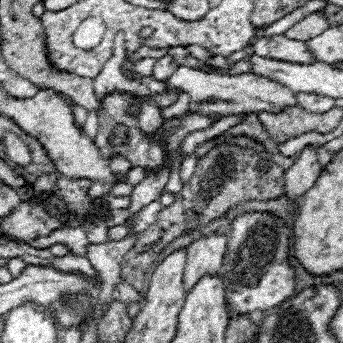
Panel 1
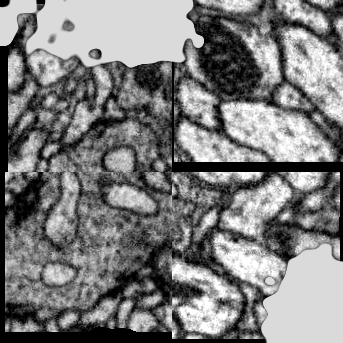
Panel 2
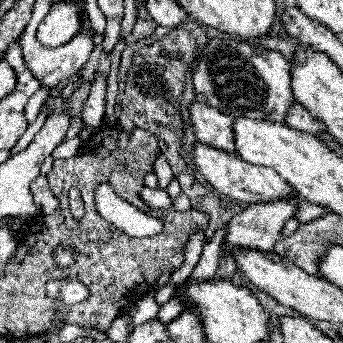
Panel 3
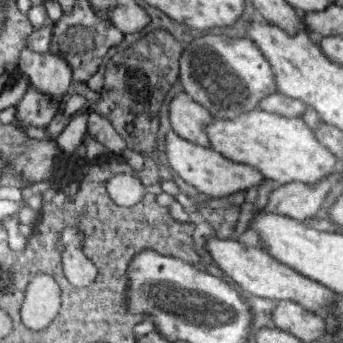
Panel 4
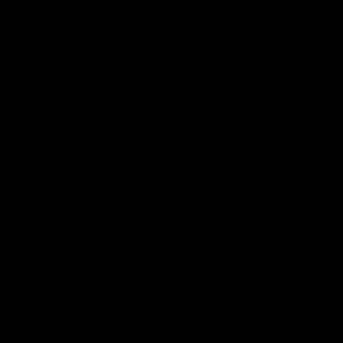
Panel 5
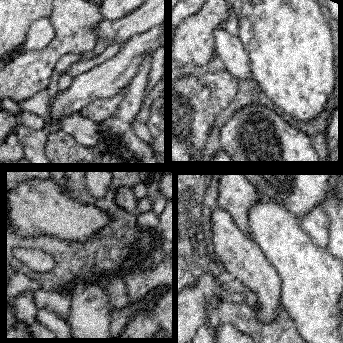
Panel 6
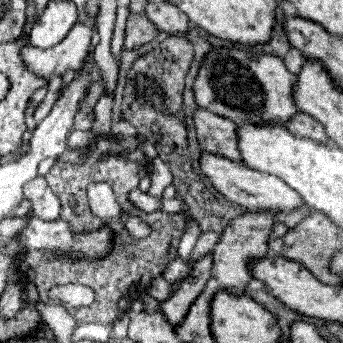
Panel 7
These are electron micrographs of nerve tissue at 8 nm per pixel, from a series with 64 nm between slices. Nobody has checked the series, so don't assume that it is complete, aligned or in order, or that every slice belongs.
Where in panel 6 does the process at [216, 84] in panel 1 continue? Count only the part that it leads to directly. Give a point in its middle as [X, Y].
[105, 82]

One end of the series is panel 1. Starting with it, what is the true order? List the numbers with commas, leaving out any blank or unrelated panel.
1, 6, 7, 3, 2, 4

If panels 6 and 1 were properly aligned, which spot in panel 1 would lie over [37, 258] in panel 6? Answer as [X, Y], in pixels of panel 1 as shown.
[19, 148]

